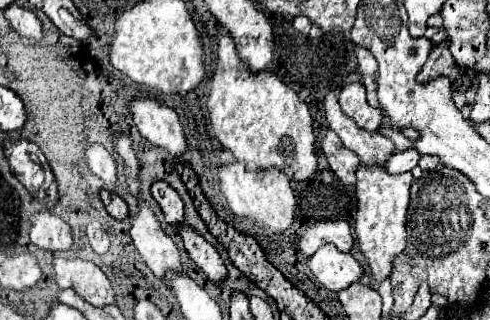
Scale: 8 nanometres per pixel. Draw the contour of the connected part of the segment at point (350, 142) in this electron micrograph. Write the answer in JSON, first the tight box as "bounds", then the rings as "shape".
{"bounds":[324,86,394,164],"shape":[[[332,86],[328,94],[324,96],[324,112],[328,126],[340,136],[342,144],[356,152],[360,156],[362,164],[386,164],[386,156],[394,152],[394,144],[390,138],[382,136],[380,132],[366,132],[364,128],[358,128],[346,112],[342,112],[342,106],[338,104],[338,92],[342,86]]]}

